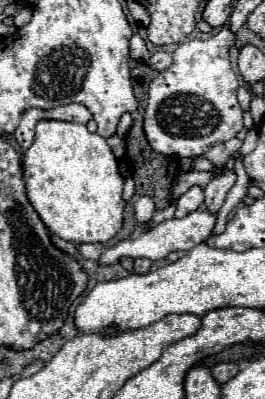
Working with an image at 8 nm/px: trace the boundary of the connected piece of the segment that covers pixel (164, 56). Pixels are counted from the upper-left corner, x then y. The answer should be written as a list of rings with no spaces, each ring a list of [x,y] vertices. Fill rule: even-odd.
[[[157,51],[157,53],[153,53],[151,55],[151,59],[147,61],[149,63],[149,67],[151,69],[155,69],[155,71],[163,71],[163,69],[167,69],[169,65],[171,65],[171,55],[169,53],[165,53],[165,51]]]

